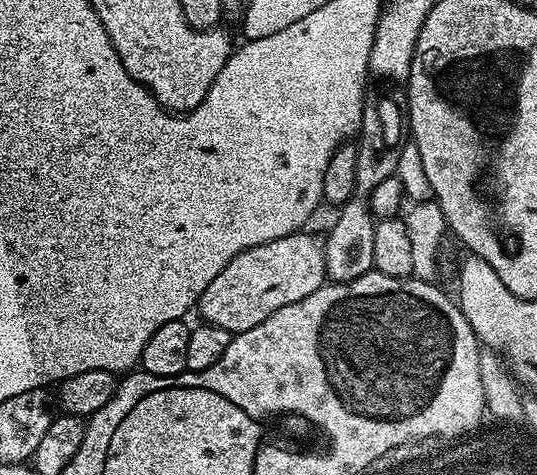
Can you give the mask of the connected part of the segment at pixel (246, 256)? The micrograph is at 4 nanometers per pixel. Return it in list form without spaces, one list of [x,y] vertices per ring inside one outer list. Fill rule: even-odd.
[[[301,230],[242,250],[201,294],[199,319],[235,334],[258,326],[258,322],[266,322],[274,310],[282,310],[282,306],[290,306],[290,302],[302,302],[306,294],[314,294],[314,290],[326,282],[324,245],[321,237],[319,240],[308,230]]]

